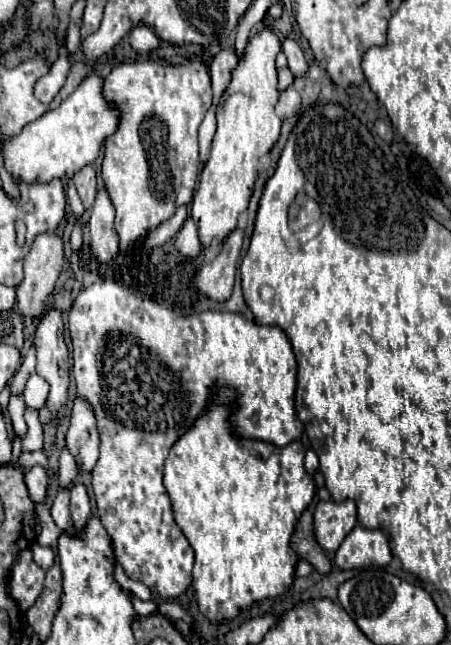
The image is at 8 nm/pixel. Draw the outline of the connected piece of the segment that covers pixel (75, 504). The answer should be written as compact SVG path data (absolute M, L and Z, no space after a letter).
M73 485L71 487L71 517L77 529L83 529L91 517L89 509L89 497L83 485Z

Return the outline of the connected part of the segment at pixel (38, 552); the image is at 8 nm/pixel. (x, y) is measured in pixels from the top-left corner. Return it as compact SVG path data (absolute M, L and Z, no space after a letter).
M35 545L35 547L31 547L31 549L33 549L33 561L35 561L43 571L47 571L47 569L53 565L55 553L53 553L49 547L41 547L41 545Z

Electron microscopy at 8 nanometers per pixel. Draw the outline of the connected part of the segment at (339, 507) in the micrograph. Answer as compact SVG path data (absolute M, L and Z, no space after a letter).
M347 499L343 503L335 501L317 503L315 537L325 551L335 553L335 549L339 549L339 545L343 543L343 537L347 537L347 533L351 533L355 525L357 525L357 505L353 499Z

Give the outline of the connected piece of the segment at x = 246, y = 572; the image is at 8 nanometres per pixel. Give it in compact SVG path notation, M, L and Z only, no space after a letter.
M219 389L217 395L213 397L213 403L211 407L207 409L207 413L203 417L199 417L199 421L195 421L193 429L189 429L171 449L167 461L165 461L165 477L163 477L163 485L169 493L169 499L171 499L171 507L173 507L173 517L175 517L175 523L179 525L179 529L183 531L183 535L187 537L189 545L193 547L195 551L195 567L193 567L193 589L195 589L195 601L199 605L199 611L215 625L221 625L221 623L227 623L227 621L233 621L241 611L247 611L251 605L263 601L263 599L273 599L273 597L279 597L283 595L295 581L295 567L299 563L299 555L295 553L295 549L291 547L291 537L295 533L295 527L303 515L303 511L307 509L307 505L313 501L313 495L315 495L315 481L313 477L305 471L303 467L303 459L305 459L305 447L301 441L293 441L291 445L287 447L275 447L271 443L263 443L263 441L255 441L255 439L235 439L231 435L231 425L227 421L229 417L229 405L233 403L235 399L235 393L231 389Z

